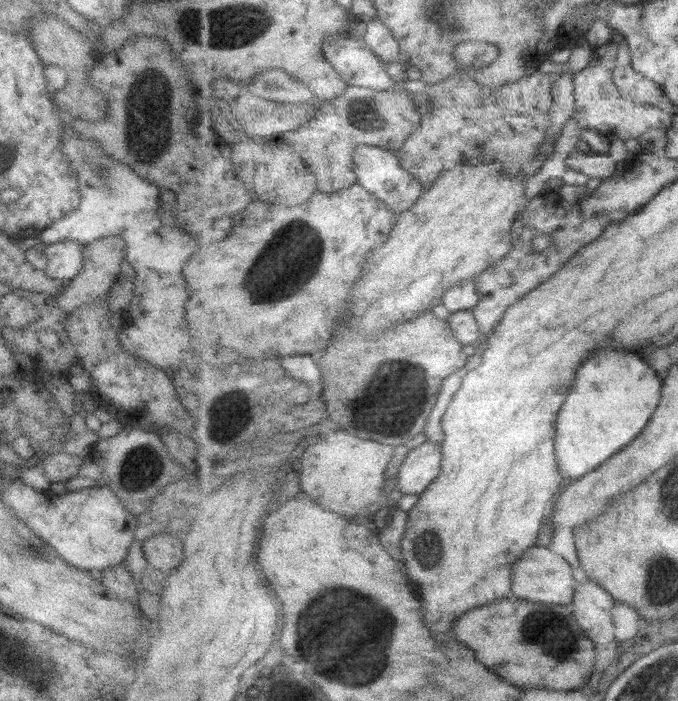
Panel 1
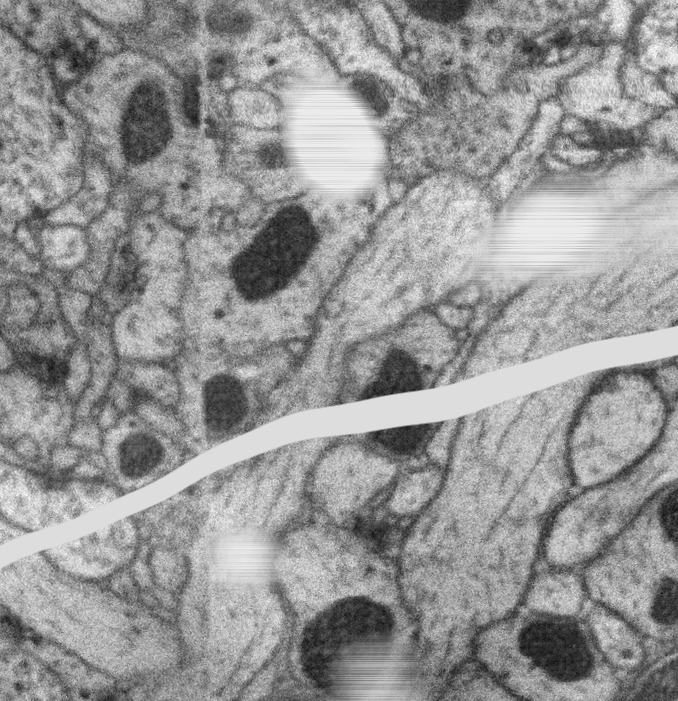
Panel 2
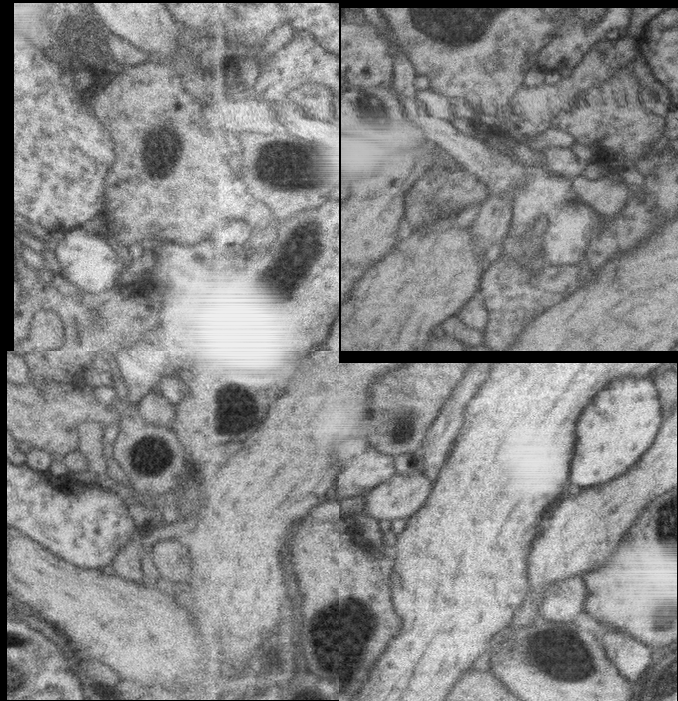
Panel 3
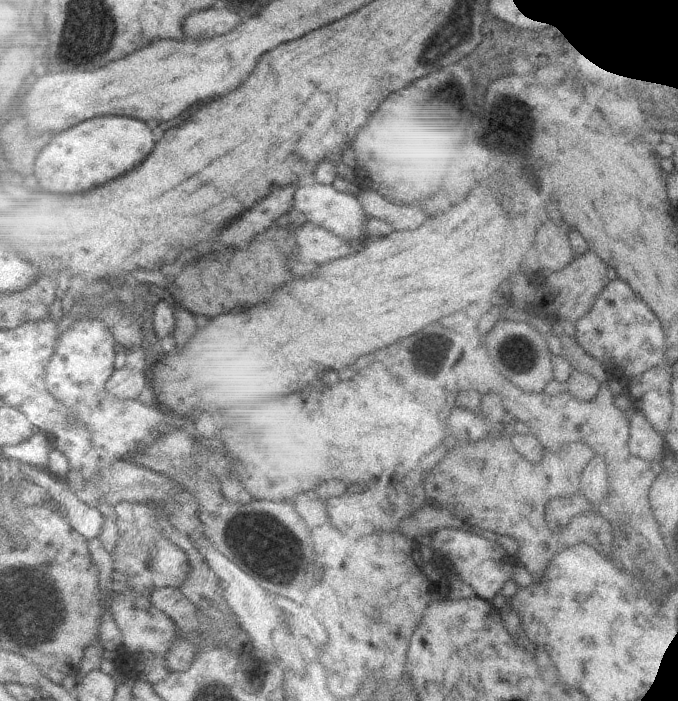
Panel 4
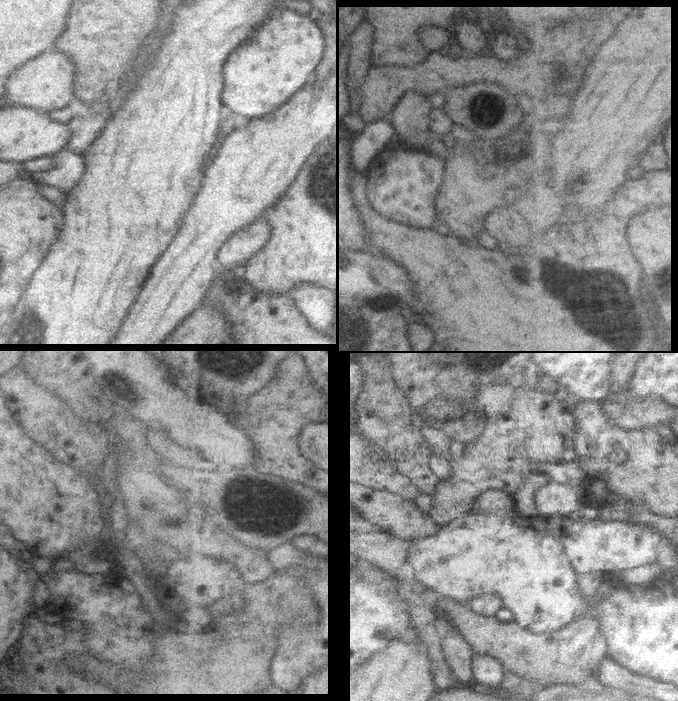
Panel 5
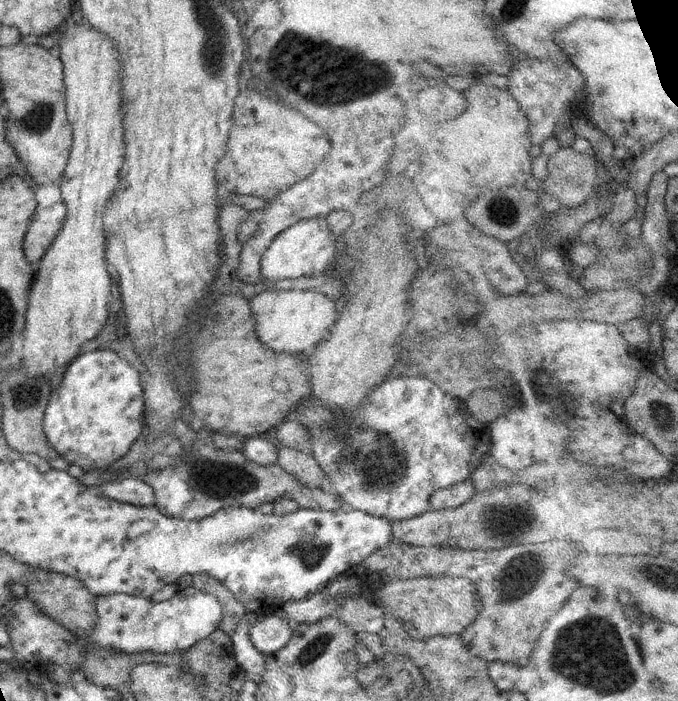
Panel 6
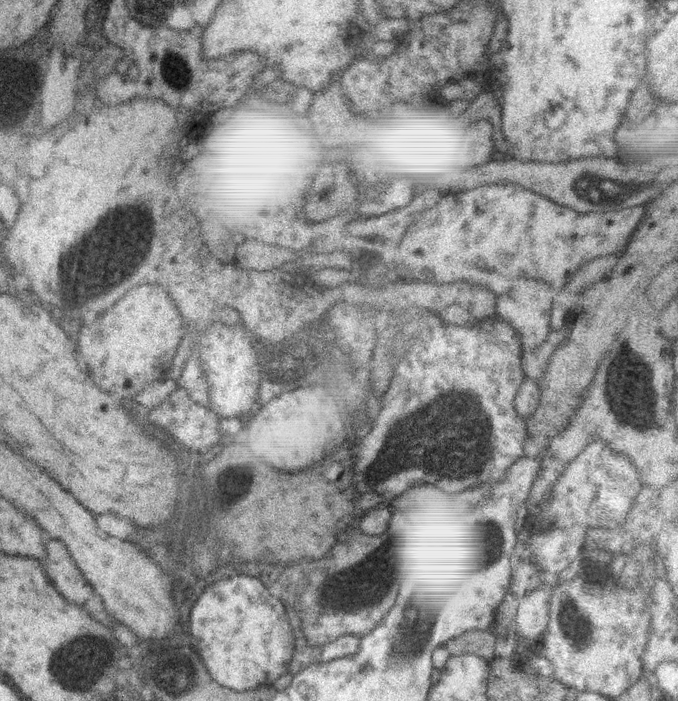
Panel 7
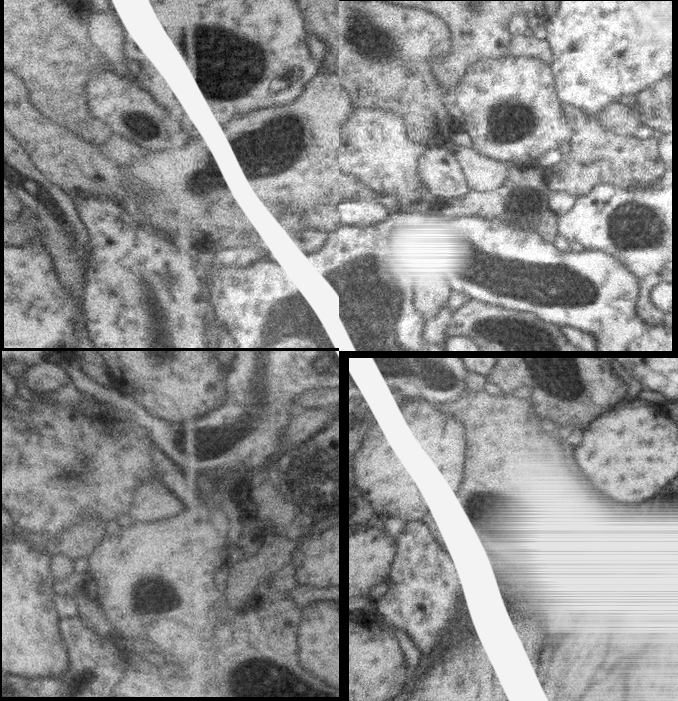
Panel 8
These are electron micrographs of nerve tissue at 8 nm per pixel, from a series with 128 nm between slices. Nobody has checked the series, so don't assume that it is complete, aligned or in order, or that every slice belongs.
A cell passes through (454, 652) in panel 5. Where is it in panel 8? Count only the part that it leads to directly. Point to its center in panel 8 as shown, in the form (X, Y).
(433, 293)

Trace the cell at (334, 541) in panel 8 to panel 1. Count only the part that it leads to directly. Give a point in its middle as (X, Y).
(422, 467)

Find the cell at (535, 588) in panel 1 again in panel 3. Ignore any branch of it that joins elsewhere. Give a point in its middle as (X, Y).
(566, 601)

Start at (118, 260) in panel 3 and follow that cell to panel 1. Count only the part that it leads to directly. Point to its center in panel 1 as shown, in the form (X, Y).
(64, 259)

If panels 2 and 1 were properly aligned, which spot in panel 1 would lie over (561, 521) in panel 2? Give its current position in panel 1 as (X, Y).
(556, 508)

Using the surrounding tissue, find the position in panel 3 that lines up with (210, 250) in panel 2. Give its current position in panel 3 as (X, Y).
(228, 264)

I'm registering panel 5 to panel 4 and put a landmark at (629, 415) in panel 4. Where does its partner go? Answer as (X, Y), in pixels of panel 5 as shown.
(354, 112)

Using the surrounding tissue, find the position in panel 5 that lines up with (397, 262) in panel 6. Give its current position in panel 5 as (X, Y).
(608, 100)

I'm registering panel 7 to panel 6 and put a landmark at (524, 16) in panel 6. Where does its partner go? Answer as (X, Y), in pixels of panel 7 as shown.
(183, 54)

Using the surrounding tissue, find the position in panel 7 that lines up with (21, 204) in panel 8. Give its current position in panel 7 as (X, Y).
(655, 160)

